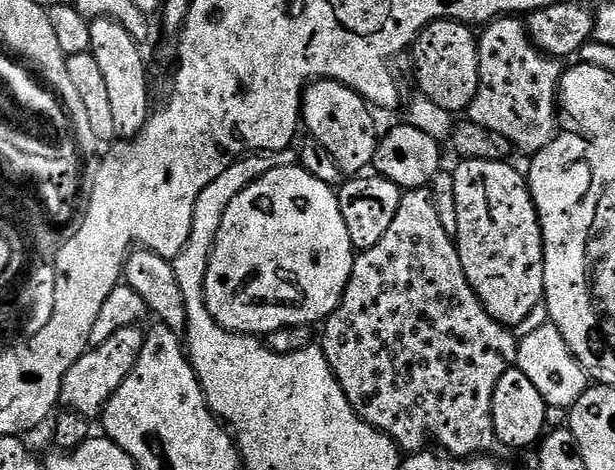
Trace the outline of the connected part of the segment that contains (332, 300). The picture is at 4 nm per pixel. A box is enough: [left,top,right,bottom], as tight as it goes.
[206,165,356,335]

